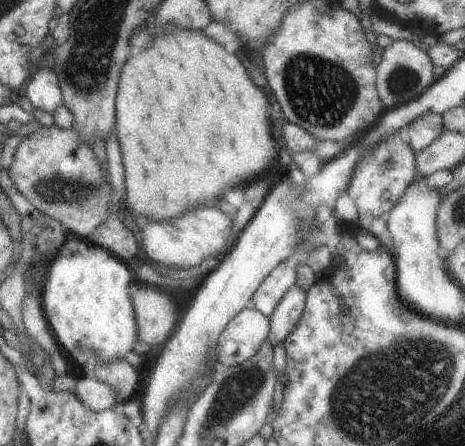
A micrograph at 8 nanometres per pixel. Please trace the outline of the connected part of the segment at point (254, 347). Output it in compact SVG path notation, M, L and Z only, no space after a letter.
M250 306L239 310L218 336L215 354L224 366L236 366L254 356L268 334L268 318Z

